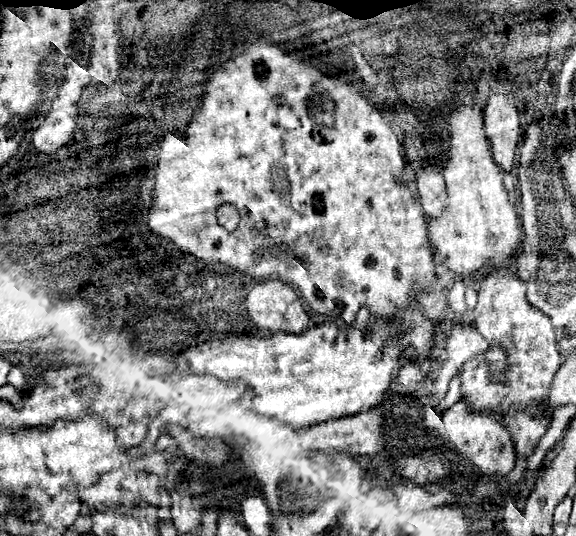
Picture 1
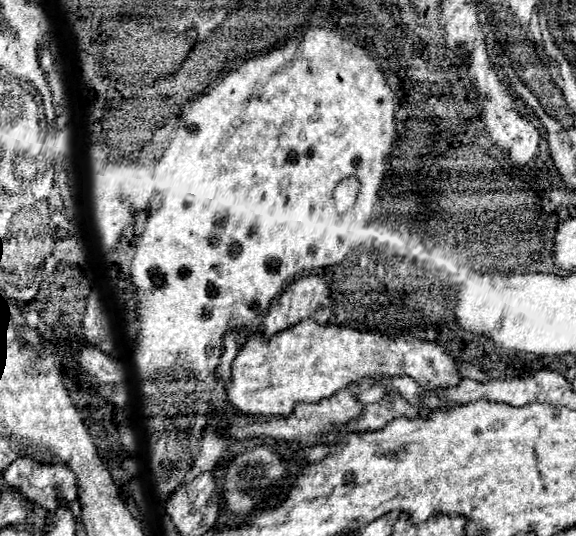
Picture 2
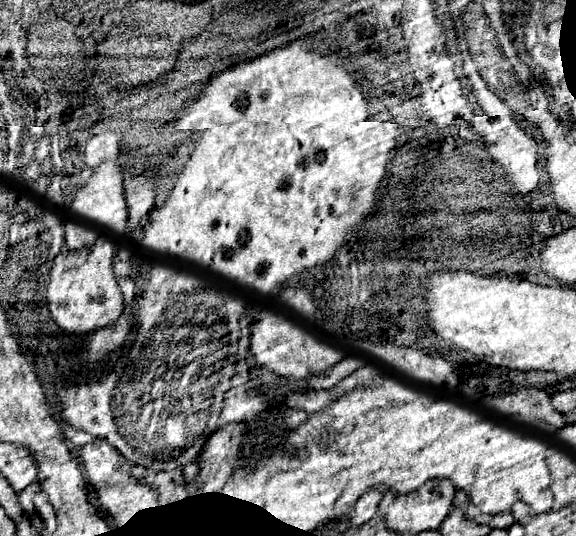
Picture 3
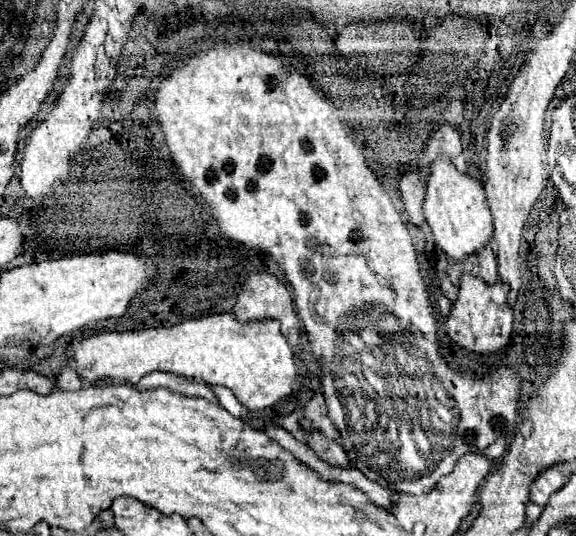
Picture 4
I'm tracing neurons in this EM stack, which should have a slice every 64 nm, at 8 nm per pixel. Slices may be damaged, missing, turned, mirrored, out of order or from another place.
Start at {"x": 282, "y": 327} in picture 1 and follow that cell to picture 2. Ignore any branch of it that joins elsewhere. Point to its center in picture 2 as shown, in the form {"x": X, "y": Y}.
{"x": 307, "y": 297}

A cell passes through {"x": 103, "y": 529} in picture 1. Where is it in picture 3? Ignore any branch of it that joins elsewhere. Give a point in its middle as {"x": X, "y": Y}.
{"x": 424, "y": 510}

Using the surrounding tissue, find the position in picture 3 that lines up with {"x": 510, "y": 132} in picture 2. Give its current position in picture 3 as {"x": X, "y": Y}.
{"x": 516, "y": 135}

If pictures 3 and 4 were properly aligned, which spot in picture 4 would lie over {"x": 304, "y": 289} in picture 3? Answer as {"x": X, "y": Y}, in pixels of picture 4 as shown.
{"x": 243, "y": 266}

